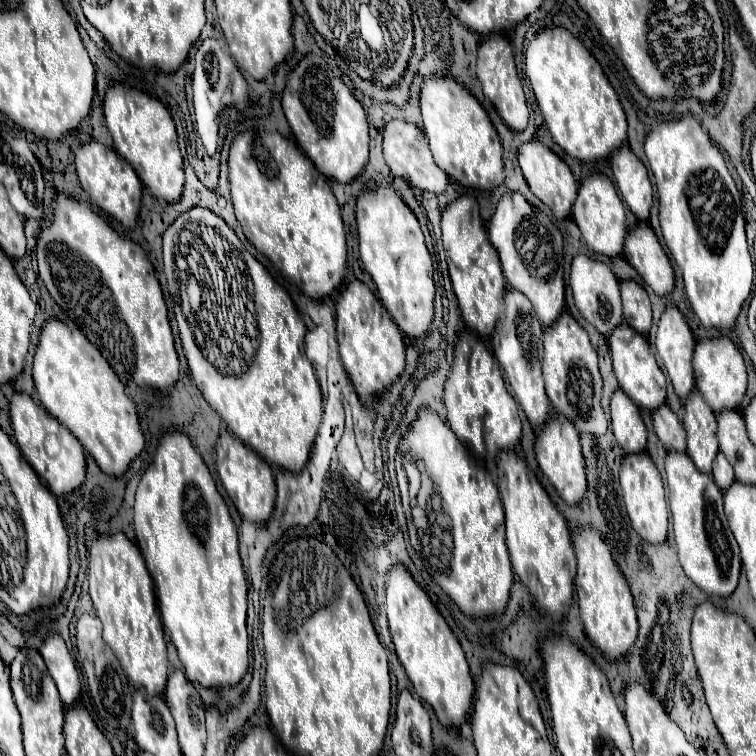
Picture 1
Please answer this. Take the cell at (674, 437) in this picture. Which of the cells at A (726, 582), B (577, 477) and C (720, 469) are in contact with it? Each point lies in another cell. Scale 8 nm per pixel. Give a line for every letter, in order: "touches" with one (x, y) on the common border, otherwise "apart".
A: touches (677, 451)
B: apart
C: apart

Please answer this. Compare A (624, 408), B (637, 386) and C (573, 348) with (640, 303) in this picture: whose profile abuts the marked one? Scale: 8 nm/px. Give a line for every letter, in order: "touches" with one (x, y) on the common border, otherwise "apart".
A: apart
B: touches (634, 329)
C: apart

